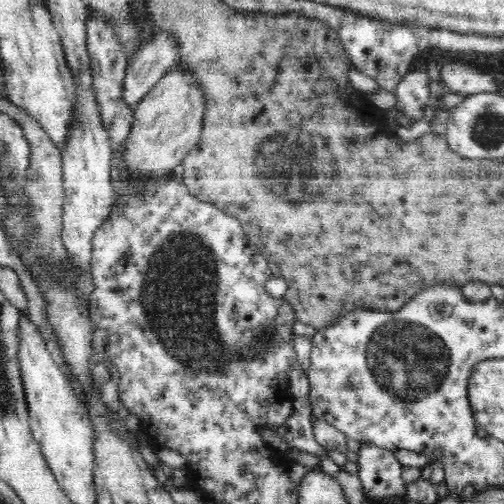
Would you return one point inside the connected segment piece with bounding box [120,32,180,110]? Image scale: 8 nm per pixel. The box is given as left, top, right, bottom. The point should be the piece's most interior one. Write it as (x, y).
(144, 70)

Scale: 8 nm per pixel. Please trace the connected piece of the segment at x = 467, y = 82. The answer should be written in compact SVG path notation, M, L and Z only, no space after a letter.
M446 60L442 64L440 79L446 83L448 93L464 94L464 96L479 92L498 93L498 84L492 74L478 69L474 63L462 60Z

